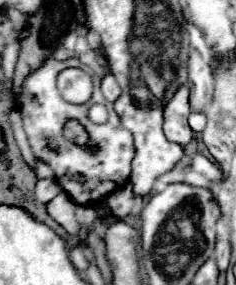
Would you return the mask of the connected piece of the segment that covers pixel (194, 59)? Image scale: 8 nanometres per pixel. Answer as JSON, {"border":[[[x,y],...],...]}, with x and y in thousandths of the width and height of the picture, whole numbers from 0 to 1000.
{"border":[[[835,172],[801,186],[801,312],[809,382],[860,389],[903,340],[903,249]]]}

